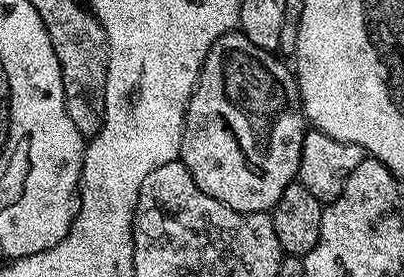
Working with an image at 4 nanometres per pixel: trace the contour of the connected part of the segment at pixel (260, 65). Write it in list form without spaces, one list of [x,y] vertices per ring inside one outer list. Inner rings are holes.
[[[224,33],[210,47],[196,90],[188,100],[180,160],[203,193],[239,213],[271,211],[282,199],[282,191],[297,180],[300,172],[306,118],[293,70],[283,63],[275,52],[250,43],[244,33]]]

